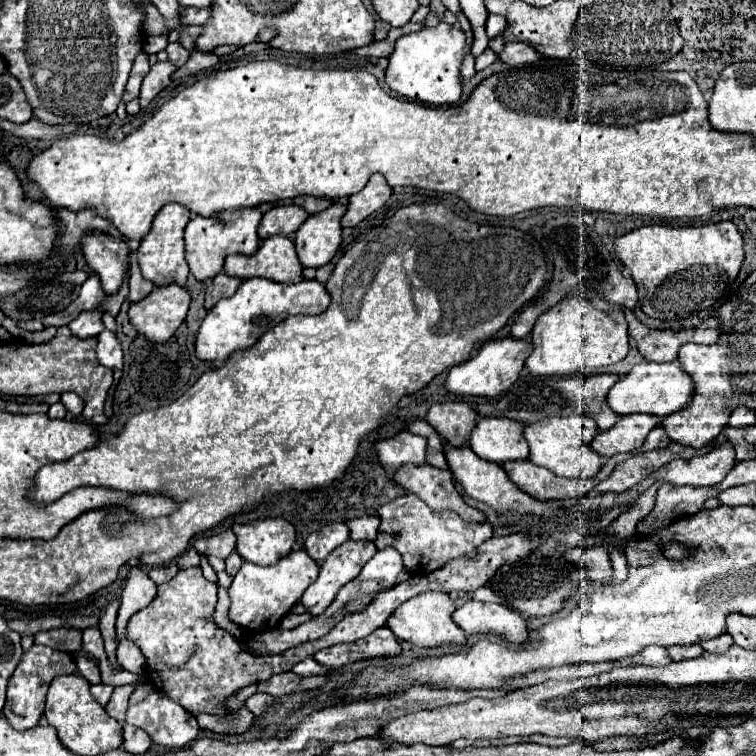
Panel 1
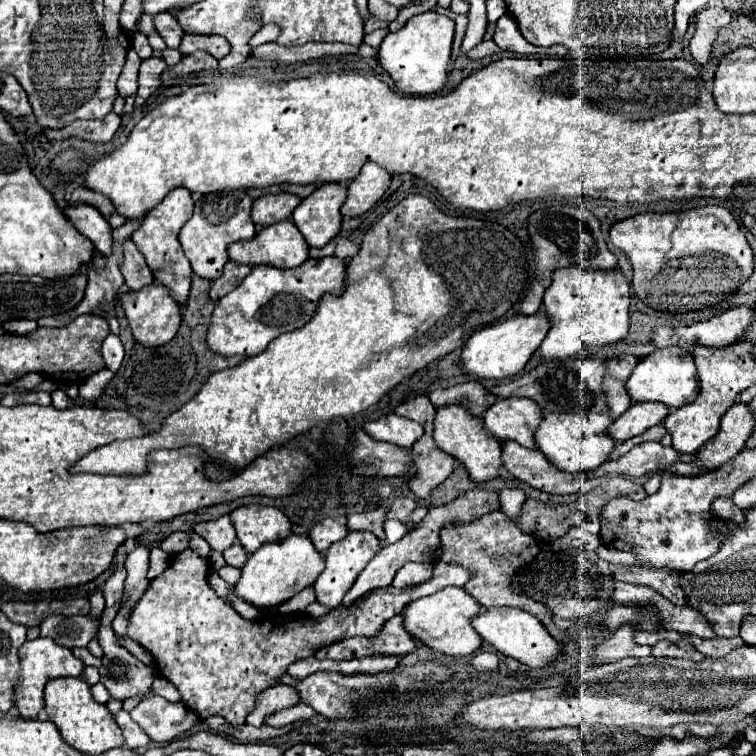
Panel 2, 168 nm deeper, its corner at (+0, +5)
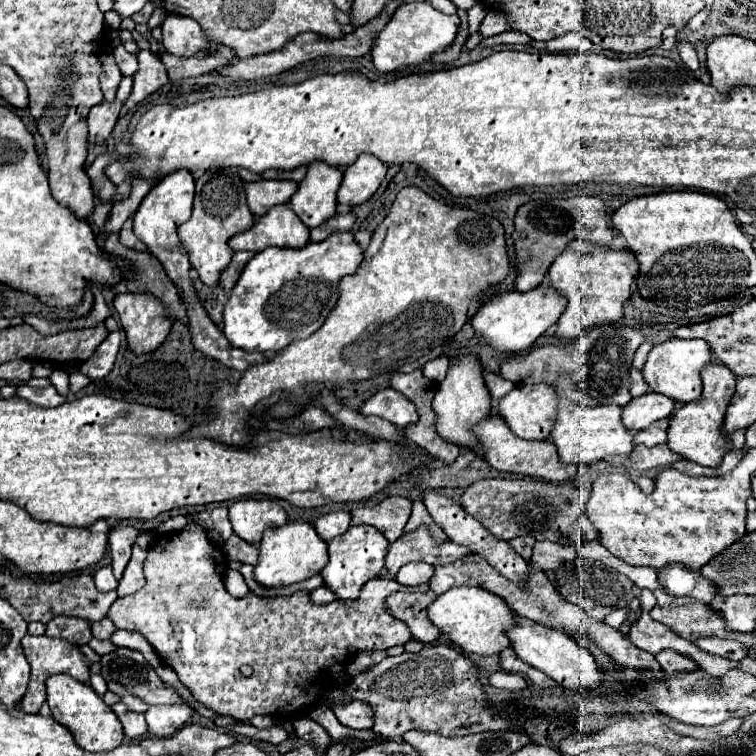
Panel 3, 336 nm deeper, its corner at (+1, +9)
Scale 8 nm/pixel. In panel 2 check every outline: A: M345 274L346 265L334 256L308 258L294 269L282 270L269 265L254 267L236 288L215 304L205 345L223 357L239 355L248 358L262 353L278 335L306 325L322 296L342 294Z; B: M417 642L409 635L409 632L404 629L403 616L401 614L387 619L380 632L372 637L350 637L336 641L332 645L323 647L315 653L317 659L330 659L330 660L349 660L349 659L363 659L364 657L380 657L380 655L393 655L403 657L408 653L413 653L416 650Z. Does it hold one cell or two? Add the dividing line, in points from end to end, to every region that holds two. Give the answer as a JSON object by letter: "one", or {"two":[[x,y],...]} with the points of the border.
{"A":"one","B":"one"}

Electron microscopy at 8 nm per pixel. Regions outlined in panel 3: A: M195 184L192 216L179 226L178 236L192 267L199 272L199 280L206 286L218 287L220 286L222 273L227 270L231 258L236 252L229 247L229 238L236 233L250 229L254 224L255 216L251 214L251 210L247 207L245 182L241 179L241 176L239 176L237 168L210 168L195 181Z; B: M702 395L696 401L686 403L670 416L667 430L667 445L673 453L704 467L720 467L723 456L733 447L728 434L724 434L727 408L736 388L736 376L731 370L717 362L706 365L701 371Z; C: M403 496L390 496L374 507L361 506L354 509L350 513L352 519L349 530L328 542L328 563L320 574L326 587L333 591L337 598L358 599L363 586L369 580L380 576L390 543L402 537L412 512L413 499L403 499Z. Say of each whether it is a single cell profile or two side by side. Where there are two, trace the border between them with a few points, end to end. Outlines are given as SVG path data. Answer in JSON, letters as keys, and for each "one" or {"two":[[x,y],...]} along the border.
{"A":"one","B":"one","C":{"two":[[351,526],[364,523],[371,524],[390,542]]}}

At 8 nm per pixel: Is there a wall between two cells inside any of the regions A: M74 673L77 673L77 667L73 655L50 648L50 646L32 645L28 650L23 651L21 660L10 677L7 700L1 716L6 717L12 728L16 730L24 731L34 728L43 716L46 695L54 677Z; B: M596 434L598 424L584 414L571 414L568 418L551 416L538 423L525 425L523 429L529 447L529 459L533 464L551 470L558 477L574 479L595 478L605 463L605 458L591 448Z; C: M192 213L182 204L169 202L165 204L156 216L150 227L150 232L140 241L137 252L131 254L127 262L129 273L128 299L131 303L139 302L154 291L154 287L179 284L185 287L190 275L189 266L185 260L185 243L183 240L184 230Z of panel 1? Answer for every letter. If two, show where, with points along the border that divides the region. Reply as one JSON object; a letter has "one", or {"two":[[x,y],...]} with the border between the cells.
{"A":"one","B":"one","C":{"two":[[134,254],[140,273],[155,286]]}}

